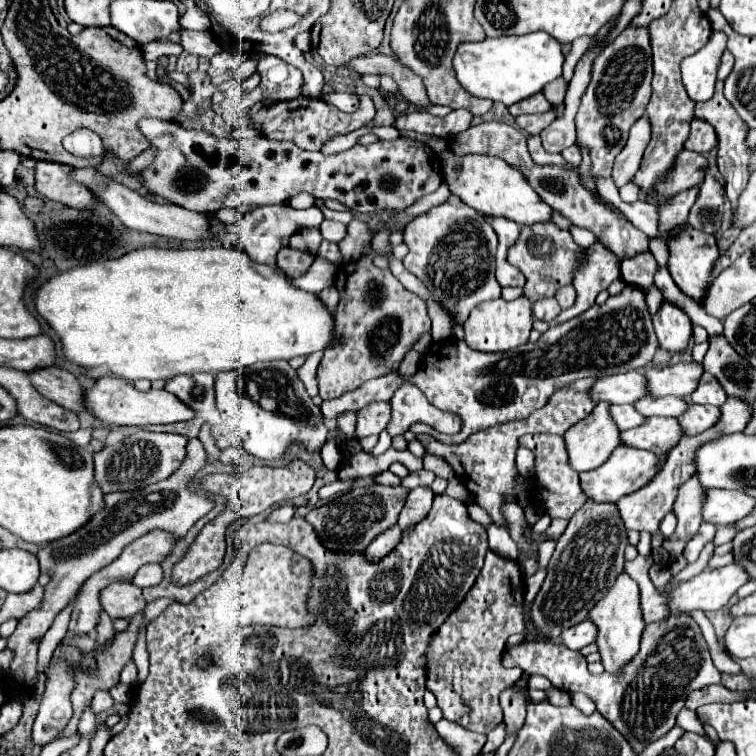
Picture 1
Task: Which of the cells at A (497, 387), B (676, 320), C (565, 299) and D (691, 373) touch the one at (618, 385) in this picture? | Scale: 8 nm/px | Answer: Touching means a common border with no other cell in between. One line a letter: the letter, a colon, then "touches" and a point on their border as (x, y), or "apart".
A: touches (619, 373)
B: apart
C: apart
D: touches (646, 382)

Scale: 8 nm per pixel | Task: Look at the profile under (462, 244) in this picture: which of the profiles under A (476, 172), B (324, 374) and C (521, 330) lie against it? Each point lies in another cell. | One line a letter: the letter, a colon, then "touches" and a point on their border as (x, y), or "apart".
A: touches (468, 205)
B: touches (427, 210)
C: touches (477, 305)

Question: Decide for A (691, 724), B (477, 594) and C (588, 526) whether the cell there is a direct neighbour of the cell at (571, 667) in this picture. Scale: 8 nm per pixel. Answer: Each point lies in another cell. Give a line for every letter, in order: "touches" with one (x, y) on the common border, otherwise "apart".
A: touches (677, 714)
B: touches (509, 668)
C: touches (551, 639)

